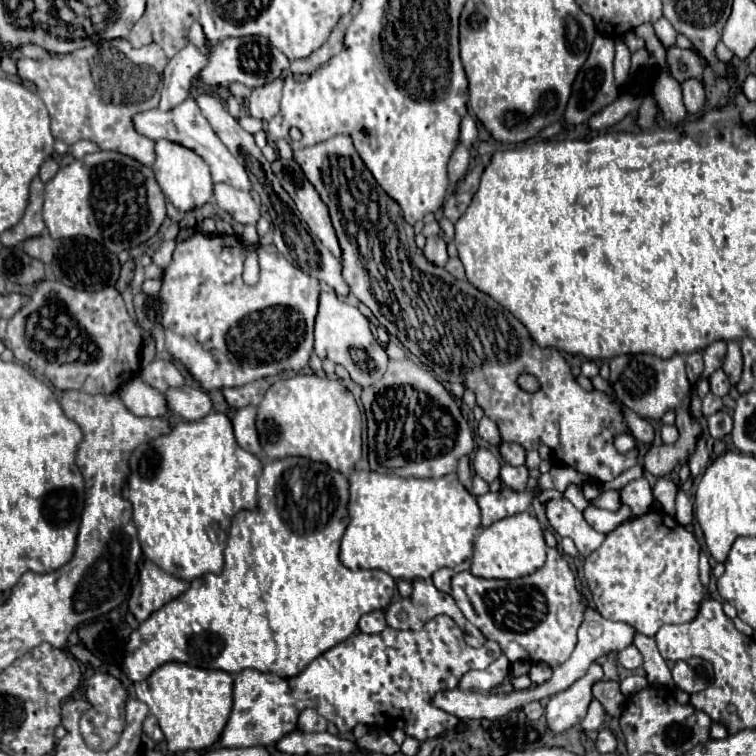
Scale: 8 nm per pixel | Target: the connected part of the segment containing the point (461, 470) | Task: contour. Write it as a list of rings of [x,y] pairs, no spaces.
[[[462,457],[460,459],[460,463],[458,463],[458,479],[460,479],[460,483],[470,491],[470,487],[472,487],[472,473],[470,473],[470,457]]]

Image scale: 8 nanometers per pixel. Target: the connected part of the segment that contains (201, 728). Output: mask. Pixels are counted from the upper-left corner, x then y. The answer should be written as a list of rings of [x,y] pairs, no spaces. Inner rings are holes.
[[[168,663],[156,669],[146,681],[136,685],[140,701],[148,703],[164,733],[172,755],[184,751],[210,749],[222,735],[232,711],[232,675],[216,669],[192,669],[180,663]]]

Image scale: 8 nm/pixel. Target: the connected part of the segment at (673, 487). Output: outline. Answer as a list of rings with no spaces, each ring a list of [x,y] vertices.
[[[660,477],[652,489],[654,489],[654,501],[658,501],[666,513],[674,513],[678,485],[668,477]]]

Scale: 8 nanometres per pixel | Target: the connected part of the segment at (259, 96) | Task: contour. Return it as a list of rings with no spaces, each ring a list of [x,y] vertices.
[[[282,77],[266,83],[264,87],[252,89],[252,95],[248,99],[250,115],[256,117],[256,119],[260,119],[260,121],[272,119],[278,113],[282,89],[284,89],[284,79]]]

